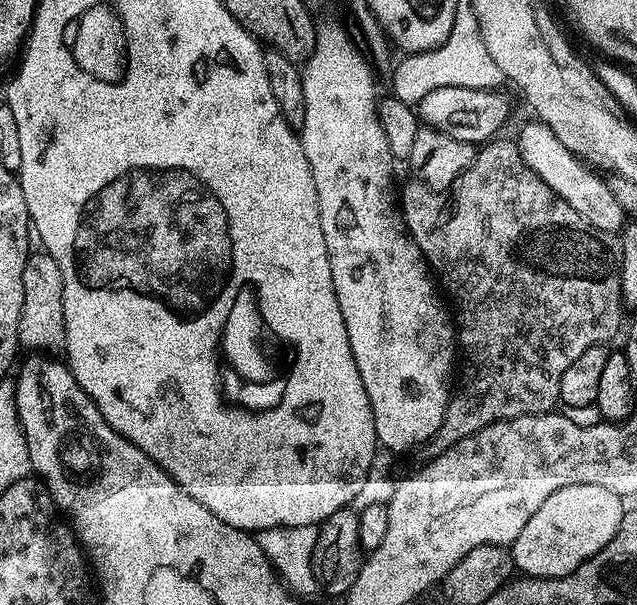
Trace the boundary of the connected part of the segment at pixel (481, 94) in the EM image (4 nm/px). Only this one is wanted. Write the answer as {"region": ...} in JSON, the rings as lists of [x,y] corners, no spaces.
{"region":[[[434,86],[429,92],[421,93],[416,111],[421,123],[427,128],[435,128],[452,138],[460,138],[460,142],[468,142],[475,146],[481,146],[497,137],[498,132],[506,124],[510,116],[510,100],[498,88],[465,88],[464,86]]]}

